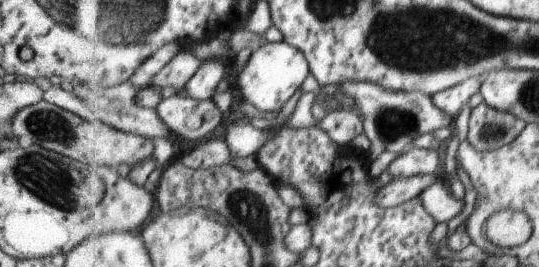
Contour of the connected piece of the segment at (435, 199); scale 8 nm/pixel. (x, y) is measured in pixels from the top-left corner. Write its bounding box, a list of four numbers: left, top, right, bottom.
[420,182,464,223]

